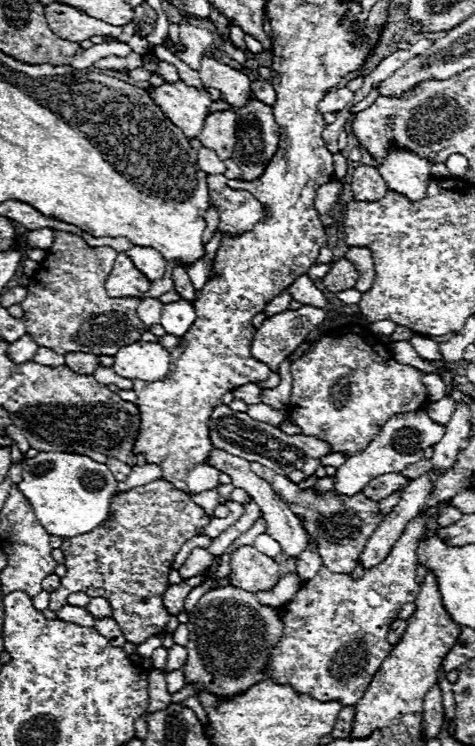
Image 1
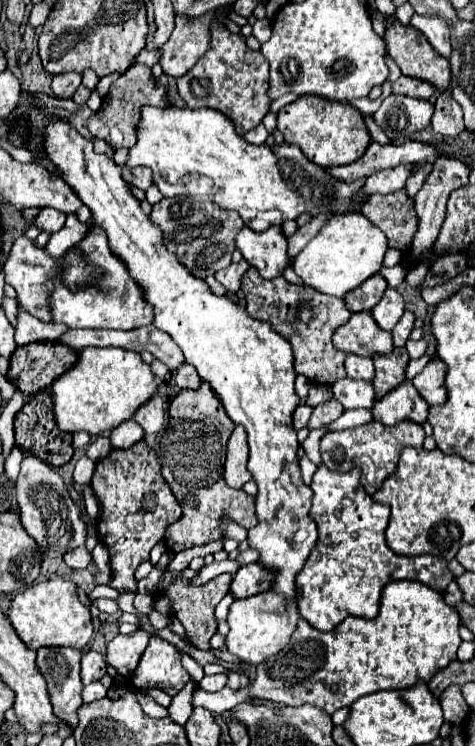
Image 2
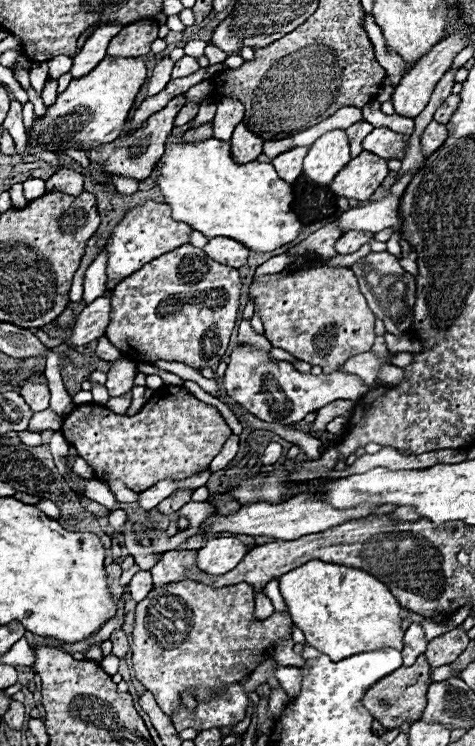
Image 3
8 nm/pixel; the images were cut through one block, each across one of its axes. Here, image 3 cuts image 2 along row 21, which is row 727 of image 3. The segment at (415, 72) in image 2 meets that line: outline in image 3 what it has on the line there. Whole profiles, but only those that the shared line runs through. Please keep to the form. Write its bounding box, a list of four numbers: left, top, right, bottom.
[362,656,430,728]

